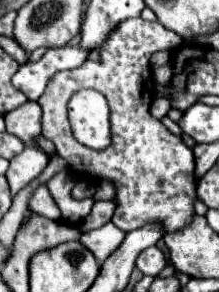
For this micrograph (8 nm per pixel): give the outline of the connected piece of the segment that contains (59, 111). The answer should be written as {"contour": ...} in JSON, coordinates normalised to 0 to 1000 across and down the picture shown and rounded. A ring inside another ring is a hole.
{"contour":[[[653,65],[553,72],[452,161],[452,209],[397,202],[352,236],[269,243],[215,284],[205,318],[169,339],[196,373],[196,469],[251,497],[352,613],[507,620],[525,634],[525,729],[516,764],[562,791],[635,784],[644,771],[744,750],[753,791],[808,791],[872,757],[890,661],[881,613],[881,517],[817,462],[790,462],[735,414],[680,387],[708,332],[708,277],[680,202],[726,168],[781,168],[826,147],[808,113],[753,99],[735,79]],[[370,305],[434,305],[479,325],[507,380],[507,497],[489,510],[406,510],[324,469],[306,408],[306,353],[333,318]]]}

